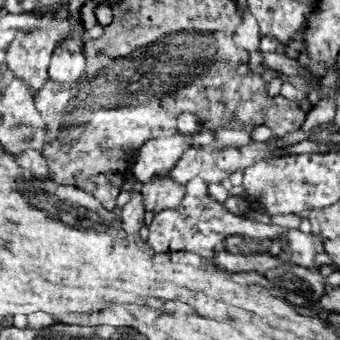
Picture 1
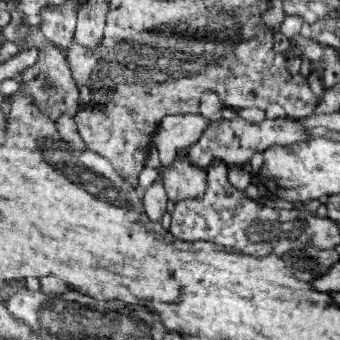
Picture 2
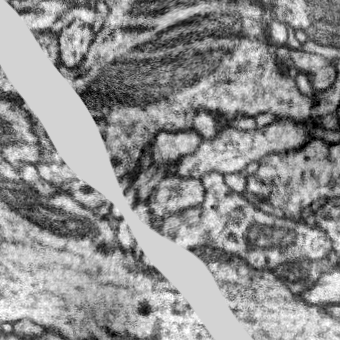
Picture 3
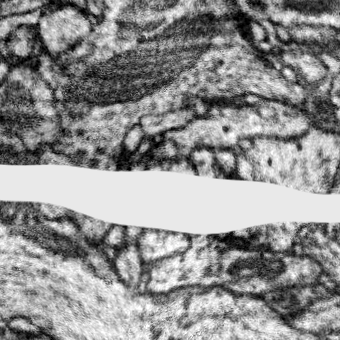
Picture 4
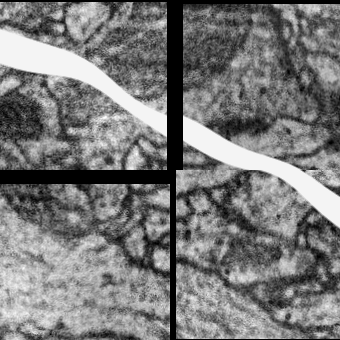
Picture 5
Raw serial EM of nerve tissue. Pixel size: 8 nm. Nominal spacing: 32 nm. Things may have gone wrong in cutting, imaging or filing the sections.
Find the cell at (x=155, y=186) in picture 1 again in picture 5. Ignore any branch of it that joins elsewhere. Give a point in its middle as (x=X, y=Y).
(x=156, y=224)

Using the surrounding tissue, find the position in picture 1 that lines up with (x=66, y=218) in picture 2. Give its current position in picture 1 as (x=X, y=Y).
(x=49, y=255)

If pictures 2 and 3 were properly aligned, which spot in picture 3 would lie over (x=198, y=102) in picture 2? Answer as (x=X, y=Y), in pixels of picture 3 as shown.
(x=190, y=116)

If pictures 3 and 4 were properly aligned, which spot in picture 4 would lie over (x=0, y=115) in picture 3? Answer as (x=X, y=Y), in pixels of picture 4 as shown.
(x=15, y=85)

